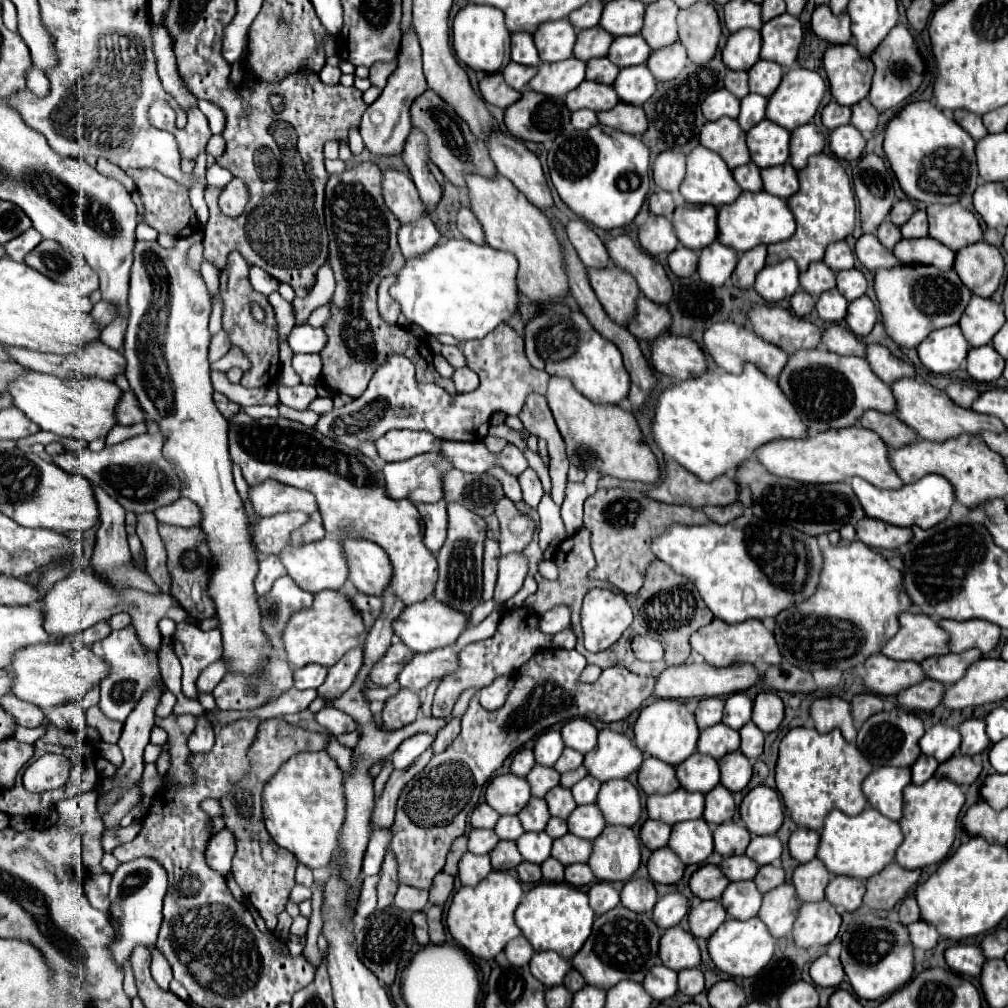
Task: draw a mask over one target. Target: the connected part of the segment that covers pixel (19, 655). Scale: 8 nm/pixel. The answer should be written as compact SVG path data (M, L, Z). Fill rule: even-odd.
M81 635L75 641L65 643L39 643L19 649L13 655L7 673L13 677L11 693L27 703L39 705L41 709L53 709L67 701L79 701L91 685L99 683L107 675L107 665L99 661L91 649L87 649L81 641Z

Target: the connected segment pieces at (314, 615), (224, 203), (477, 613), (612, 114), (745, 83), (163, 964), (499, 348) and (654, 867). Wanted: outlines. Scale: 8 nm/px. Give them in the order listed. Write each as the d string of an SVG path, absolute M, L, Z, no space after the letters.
M321 591L315 595L313 605L295 611L283 631L283 649L287 653L287 661L299 669L309 663L317 663L323 667L333 667L355 641L359 641L359 633L363 633L363 621L351 613L351 605L347 605L347 597L339 591Z
M234 177L219 197L219 207L229 217L237 217L247 204L247 189L243 180Z
M487 601L487 603L481 603L479 607L475 607L473 609L473 613L471 613L471 619L469 619L469 625L479 625L491 611L493 611L493 607L495 607L495 603L493 601Z
M619 101L609 111L597 113L597 117L599 117L599 123L625 131L625 133L631 133L631 135L643 135L647 131L645 111L641 107L635 107L635 105L623 103L623 101Z
M729 71L725 77L725 89L729 89L731 93L735 93L735 97L745 97L749 93L749 77L747 73L739 73L739 71Z
M151 947L151 955L153 955L151 975L153 975L155 983L157 983L163 991L167 991L167 989L169 989L169 983L171 983L171 979L173 979L171 967L167 965L167 959L165 959L165 957L155 949L155 947Z
M507 323L497 325L479 341L467 341L463 345L463 355L467 357L467 367L479 375L480 385L475 391L449 395L439 385L419 383L415 379L415 365L405 355L389 355L373 373L367 391L353 403L321 415L315 429L347 447L357 447L359 441L379 439L391 429L429 431L439 439L453 441L483 441L495 411L519 415L529 393L545 395L547 391L549 375L527 361L523 339Z
M661 847L651 853L647 869L655 883L677 883L683 877L685 863L669 847Z

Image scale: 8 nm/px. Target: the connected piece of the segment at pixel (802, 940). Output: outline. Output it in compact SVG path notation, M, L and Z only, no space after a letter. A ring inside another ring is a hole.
M825 899L817 903L803 903L793 927L793 941L799 947L827 945L835 939L841 925L841 915Z

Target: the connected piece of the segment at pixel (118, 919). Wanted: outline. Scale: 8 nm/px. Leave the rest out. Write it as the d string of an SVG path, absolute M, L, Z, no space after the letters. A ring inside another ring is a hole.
M139 857L137 861L129 861L117 867L111 879L111 891L109 891L109 913L111 921L119 925L119 931L115 931L115 941L109 945L113 961L123 969L125 963L131 959L131 953L137 945L151 947L157 941L157 933L161 927L161 903L167 891L167 873L165 869L147 857Z

